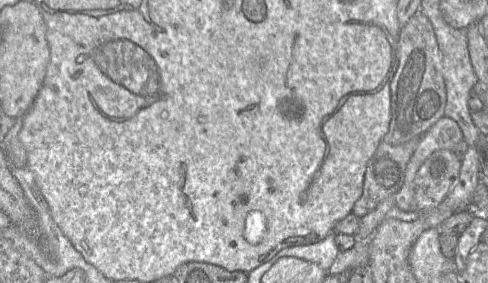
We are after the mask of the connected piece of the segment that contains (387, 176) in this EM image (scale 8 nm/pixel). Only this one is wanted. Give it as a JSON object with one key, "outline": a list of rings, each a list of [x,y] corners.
{"outline":[[[420,136],[400,145],[383,141],[368,161],[364,174],[363,190],[352,212],[362,218],[386,198],[395,195],[404,182],[406,166],[416,150]]]}

